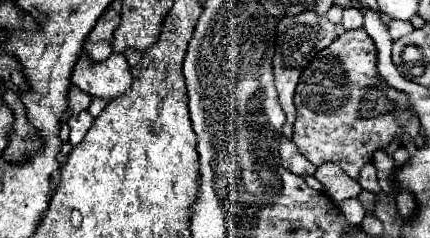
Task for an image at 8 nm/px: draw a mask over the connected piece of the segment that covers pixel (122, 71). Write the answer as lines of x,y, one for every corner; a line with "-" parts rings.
113,54
103,64
95,64
95,68
91,68
91,64
77,62
71,74
73,86
103,100
115,100
123,96
131,82
131,68
123,54

